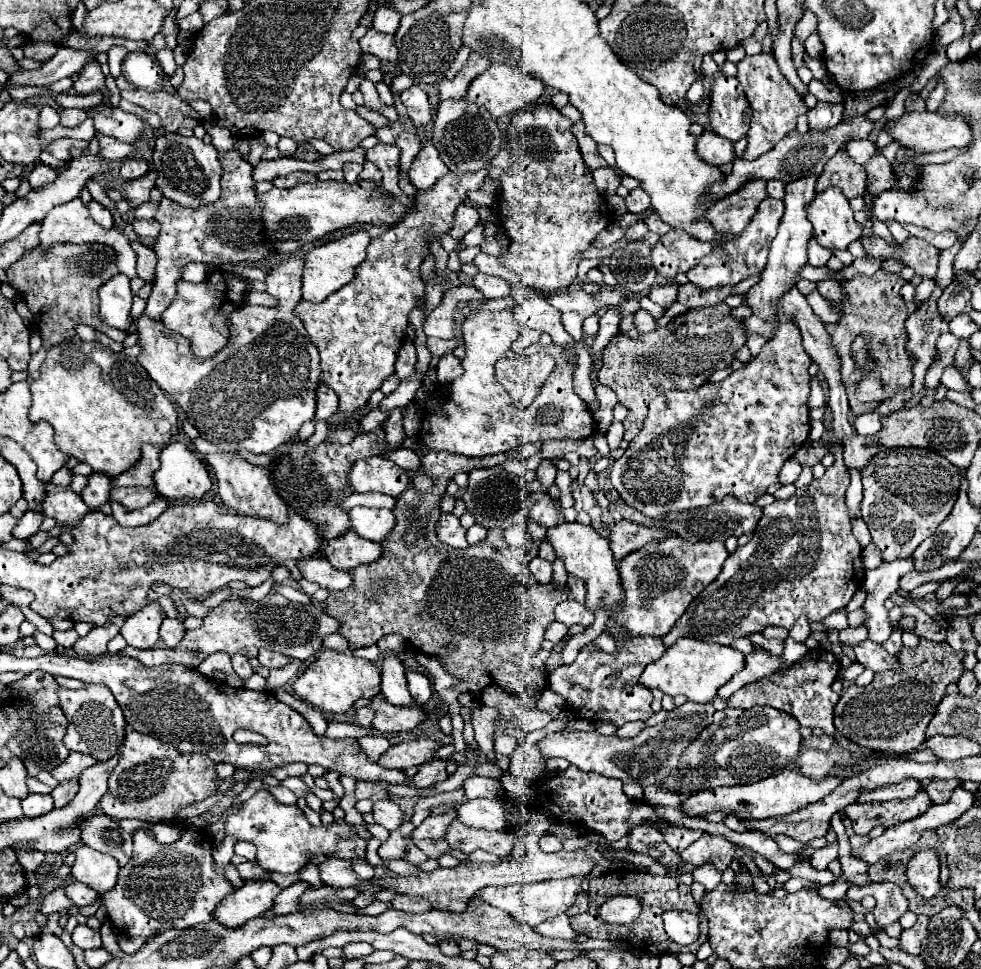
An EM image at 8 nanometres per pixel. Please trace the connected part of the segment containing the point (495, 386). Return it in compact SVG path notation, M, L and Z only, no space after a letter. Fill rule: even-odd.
M482 310L477 315L469 316L462 324L462 338L466 346L466 358L462 360L464 374L456 378L454 384L448 388L438 390L440 398L440 412L424 414L422 428L420 428L420 450L422 458L436 450L446 450L452 454L462 456L492 456L500 452L508 452L526 442L538 440L582 440L588 438L595 431L595 422L586 402L576 396L572 390L572 370L576 362L568 362L564 356L562 346L550 346L552 356L556 360L556 368L548 384L542 384L536 400L528 408L512 408L510 396L504 386L494 378L494 364L500 358L508 358L514 354L512 344L520 334L520 324L514 318L512 310Z

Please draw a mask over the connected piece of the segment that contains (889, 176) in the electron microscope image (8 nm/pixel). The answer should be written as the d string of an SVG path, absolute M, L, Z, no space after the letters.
M874 154L866 164L866 184L868 184L868 192L872 196L878 196L880 192L884 192L884 188L892 188L894 184L894 174L892 174L892 168L890 168L890 162L882 156L882 154Z

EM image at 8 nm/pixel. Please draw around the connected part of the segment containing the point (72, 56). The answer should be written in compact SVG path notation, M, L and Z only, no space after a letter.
M60 46L58 52L44 62L40 70L24 70L16 72L10 76L8 84L10 86L50 86L56 80L62 80L66 76L78 74L88 60L96 60L98 54L92 50L74 50L74 48L64 48Z

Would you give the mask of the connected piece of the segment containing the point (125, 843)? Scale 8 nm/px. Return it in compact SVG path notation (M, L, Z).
M98 814L80 824L82 840L86 846L110 854L120 866L126 866L132 858L132 834L124 832L112 818Z

